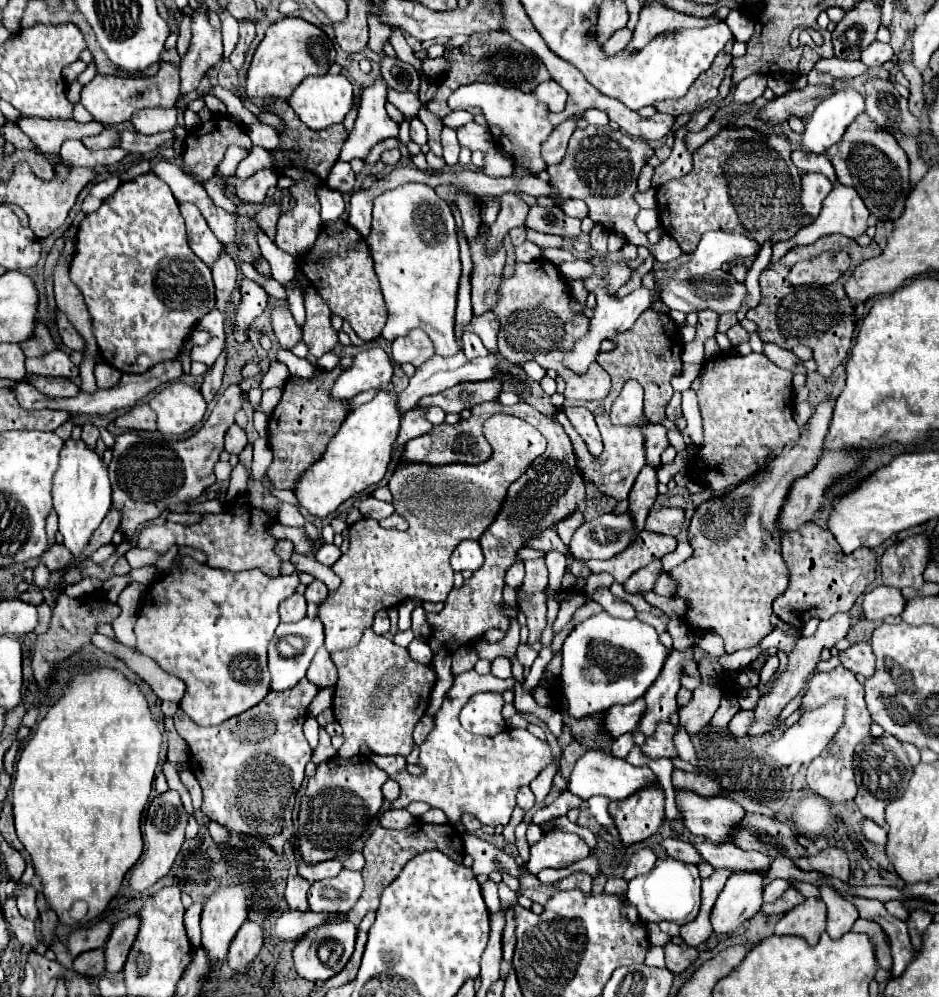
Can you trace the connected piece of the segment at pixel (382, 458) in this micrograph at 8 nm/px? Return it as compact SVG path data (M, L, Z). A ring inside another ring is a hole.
M380 390L370 402L358 406L352 414L348 414L336 436L330 440L322 460L318 460L308 472L304 472L294 492L300 504L310 514L324 518L350 496L380 482L392 460L398 432L400 432L398 398L394 398L394 394L388 390Z

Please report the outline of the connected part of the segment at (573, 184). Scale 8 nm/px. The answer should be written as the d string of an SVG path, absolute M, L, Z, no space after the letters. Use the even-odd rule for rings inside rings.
M586 126L584 130L576 128L576 132L570 138L568 152L564 160L556 166L548 166L550 174L550 188L552 188L552 200L554 204L562 204L572 198L580 198L590 208L590 218L596 224L602 224L608 232L622 234L626 242L634 246L644 246L650 250L650 254L656 258L656 262L668 264L676 258L680 258L680 248L676 240L672 238L660 238L660 242L652 244L644 232L638 230L634 216L638 214L640 206L634 202L634 190L636 180L640 174L640 168L644 166L644 158L652 156L652 148L644 140L636 140L628 134L622 134L620 130L612 130L610 126Z

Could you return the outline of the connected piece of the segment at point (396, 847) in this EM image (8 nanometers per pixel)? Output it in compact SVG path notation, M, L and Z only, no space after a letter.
M418 822L418 824L412 824L412 826L404 828L404 830L388 830L388 828L378 826L372 832L372 836L366 840L366 846L364 846L364 858L366 858L366 866L362 870L364 892L362 892L360 900L356 902L356 906L348 912L348 920L358 926L366 912L376 910L378 908L378 902L380 902L382 890L400 874L400 870L404 868L404 864L408 860L412 860L416 854L420 854L424 850L440 850L446 856L450 856L456 864L460 864L462 858L464 858L462 836L460 836L460 832L452 824L438 826L438 824Z

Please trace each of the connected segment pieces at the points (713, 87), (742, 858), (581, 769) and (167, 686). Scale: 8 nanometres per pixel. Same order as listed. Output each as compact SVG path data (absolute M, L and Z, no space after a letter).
M720 52L712 68L708 68L708 72L702 72L702 76L698 76L696 84L692 84L684 100L666 100L664 104L656 104L656 110L670 112L670 114L690 114L698 106L714 100L718 96L718 86L724 78L724 70L728 68L730 62L732 62L732 56L728 56L726 52Z
M710 840L698 842L694 844L696 850L700 852L700 856L712 864L714 868L730 868L730 870L752 870L752 868L760 868L762 872L768 872L770 862L768 856L764 856L762 852L746 852L736 848L730 842L722 842L722 844L714 844Z
M588 750L574 766L570 778L568 778L568 790L576 796L580 796L582 800L590 800L592 796L606 796L610 800L622 800L624 796L630 796L632 792L638 792L642 786L658 782L656 776L652 774L650 768L642 766L632 766L628 764L624 758L616 758L616 756L608 756L602 750Z
M94 634L92 636L92 644L98 646L100 650L108 652L108 654L114 654L118 656L120 660L124 660L140 678L144 678L150 688L154 690L154 694L160 698L160 700L170 700L170 702L180 702L180 698L184 696L184 690L186 690L186 684L172 676L172 674L166 674L152 658L144 656L144 654L138 654L134 652L132 648L126 648L126 646L120 646L120 644L114 644L110 638L102 636L102 634Z

